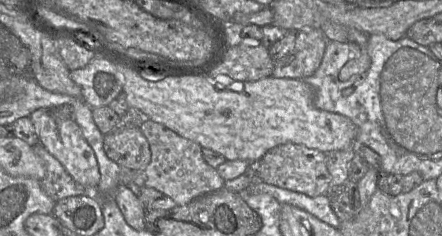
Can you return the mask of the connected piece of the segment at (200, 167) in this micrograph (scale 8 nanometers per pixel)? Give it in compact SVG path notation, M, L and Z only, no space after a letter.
M138 119L138 126L149 143L151 161L142 172L123 171L120 167L120 185L127 186L133 181L141 188L154 188L169 196L177 205L185 205L202 195L224 188L226 181L217 169L205 162L199 144L150 119Z

